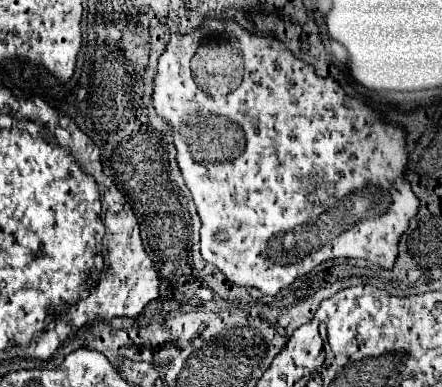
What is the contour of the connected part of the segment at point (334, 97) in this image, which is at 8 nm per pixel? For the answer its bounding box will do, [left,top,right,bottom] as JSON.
[151,19,421,295]

